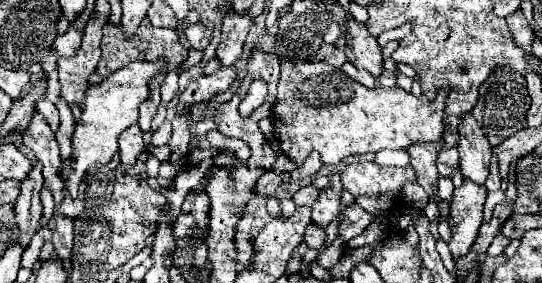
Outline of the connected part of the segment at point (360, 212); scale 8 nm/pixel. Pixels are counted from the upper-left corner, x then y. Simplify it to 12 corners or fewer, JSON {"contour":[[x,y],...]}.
{"contour":[[352,203],[344,209],[338,235],[344,243],[372,223],[372,215]]}

